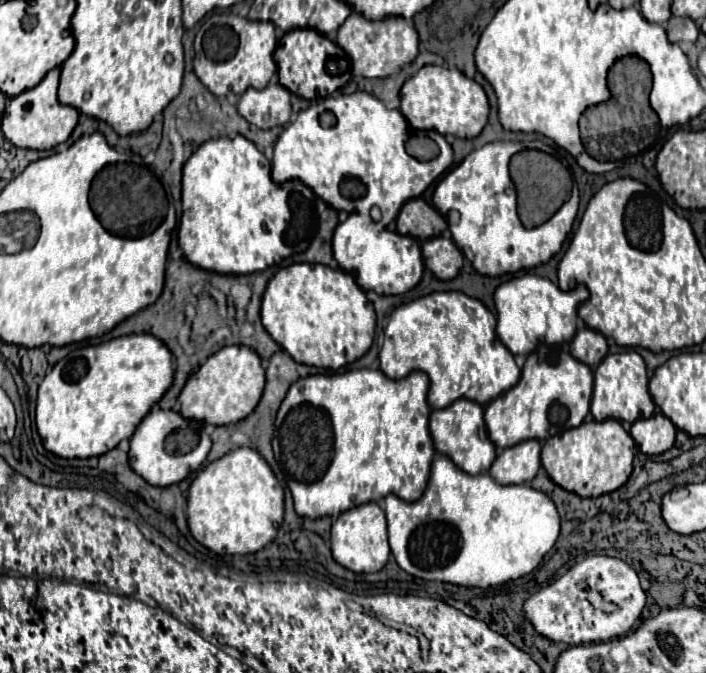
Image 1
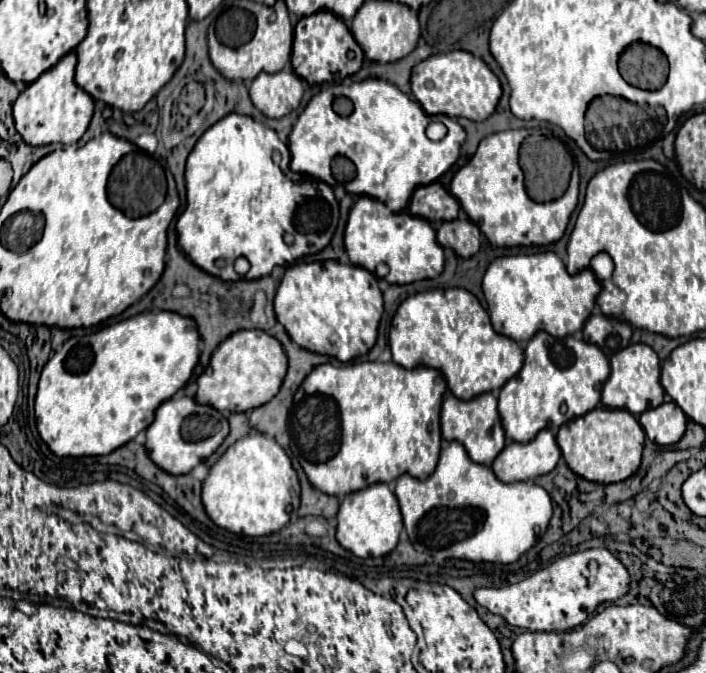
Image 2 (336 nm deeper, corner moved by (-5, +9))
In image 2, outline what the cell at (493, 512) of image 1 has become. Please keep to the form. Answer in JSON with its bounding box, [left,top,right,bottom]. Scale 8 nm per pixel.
[395,441,553,563]

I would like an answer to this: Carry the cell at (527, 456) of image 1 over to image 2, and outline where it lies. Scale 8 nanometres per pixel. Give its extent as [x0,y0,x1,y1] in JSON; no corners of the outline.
[491,429,561,483]

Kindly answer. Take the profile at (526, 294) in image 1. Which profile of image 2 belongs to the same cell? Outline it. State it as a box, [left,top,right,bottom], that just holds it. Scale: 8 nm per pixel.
[483,251,601,339]

